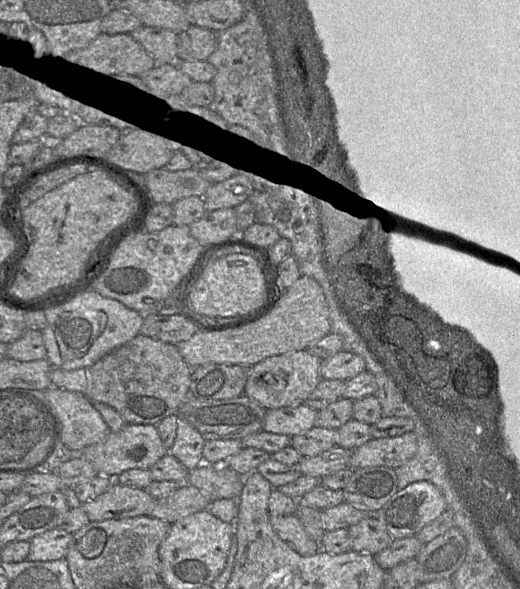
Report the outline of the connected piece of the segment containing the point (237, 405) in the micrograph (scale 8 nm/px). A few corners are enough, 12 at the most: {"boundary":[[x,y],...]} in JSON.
{"boundary":[[246,395],[186,399],[177,411],[207,440],[262,430],[266,409]]}

